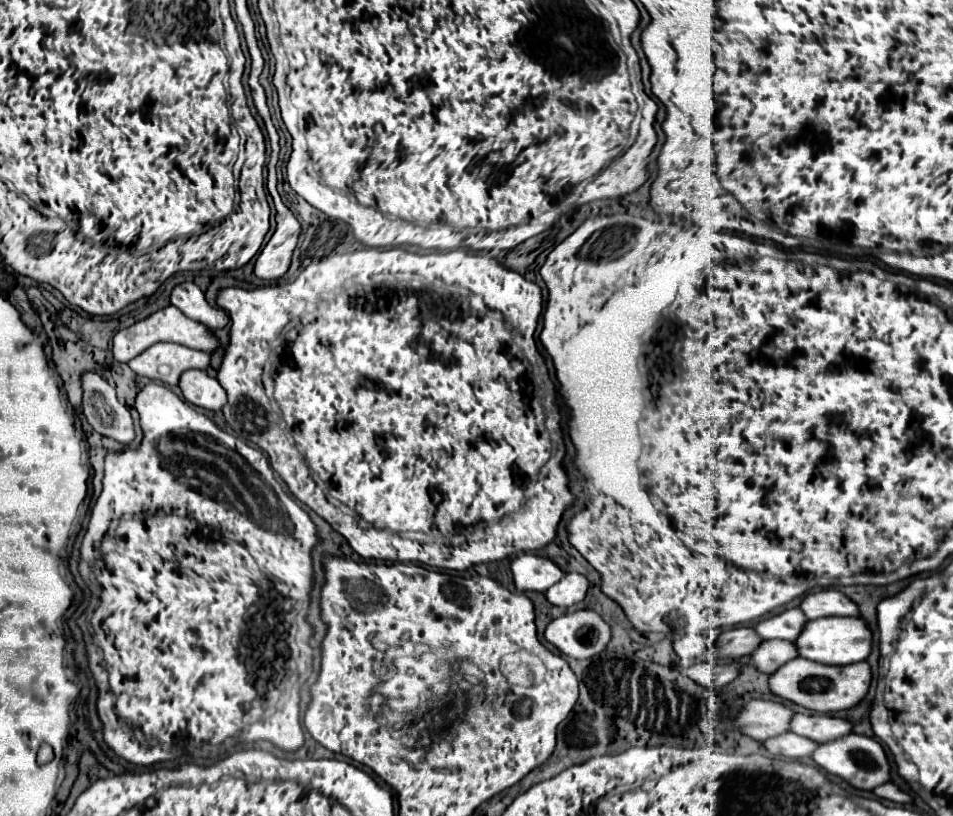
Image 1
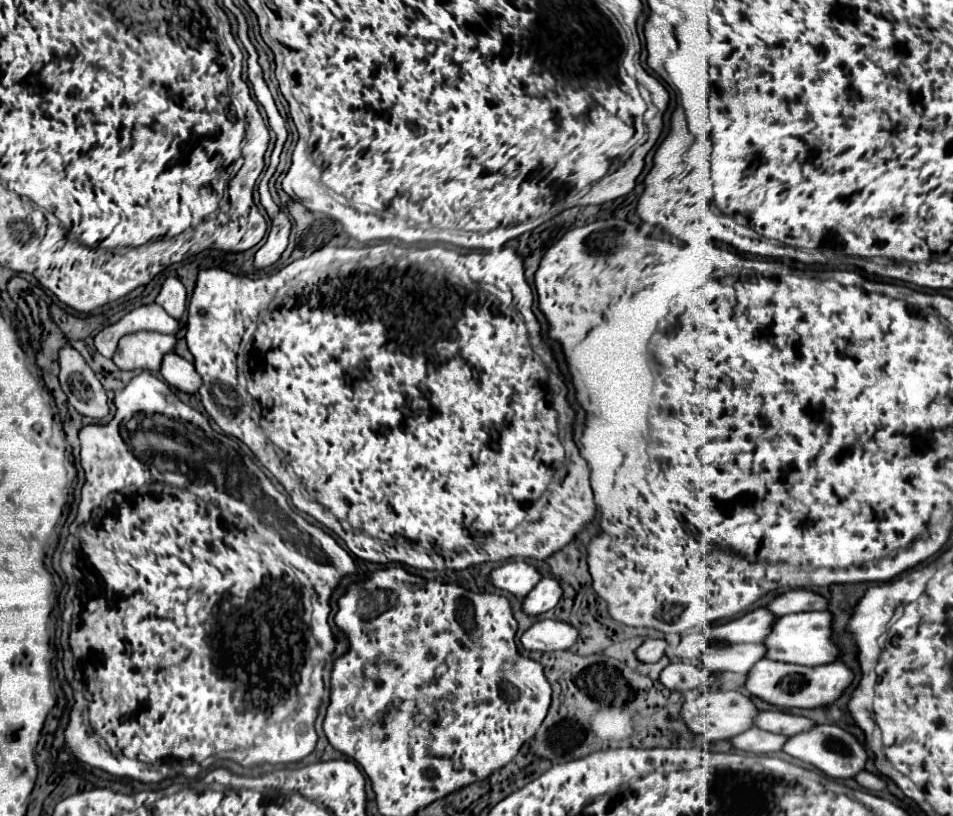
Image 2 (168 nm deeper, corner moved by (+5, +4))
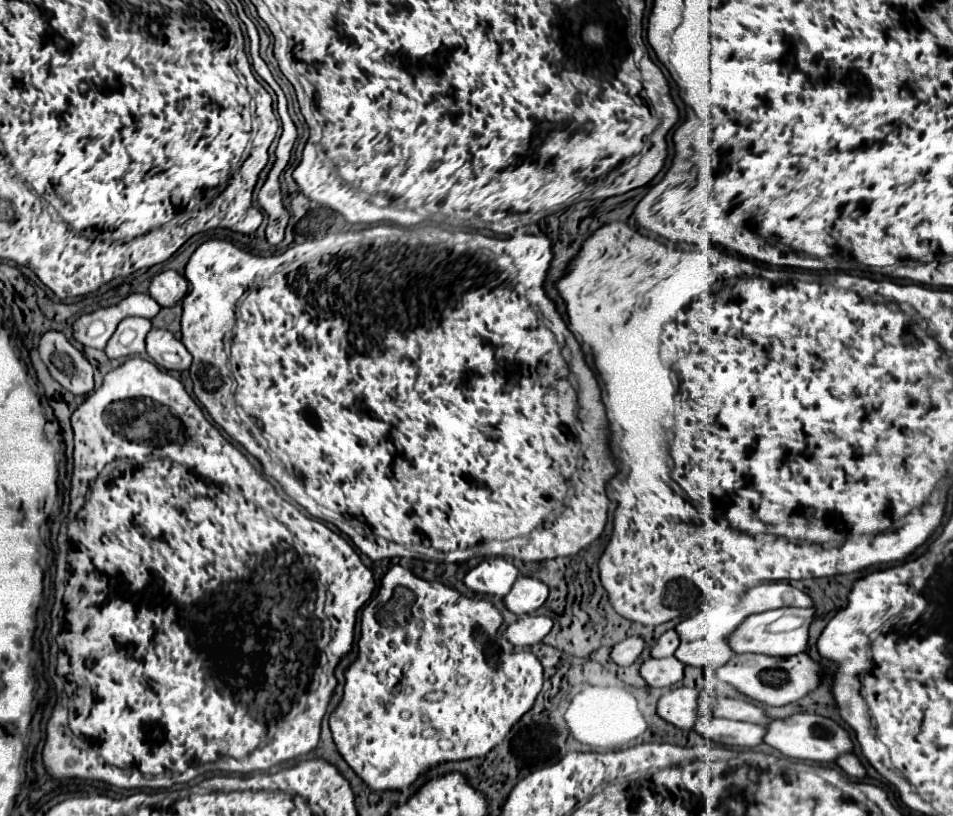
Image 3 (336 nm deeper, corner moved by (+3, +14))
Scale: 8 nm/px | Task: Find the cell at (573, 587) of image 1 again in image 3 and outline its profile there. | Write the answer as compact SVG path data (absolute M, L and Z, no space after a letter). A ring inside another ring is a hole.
M518 578L510 590L510 594L504 598L504 604L514 614L528 614L538 610L546 598L548 598L548 586L538 578Z

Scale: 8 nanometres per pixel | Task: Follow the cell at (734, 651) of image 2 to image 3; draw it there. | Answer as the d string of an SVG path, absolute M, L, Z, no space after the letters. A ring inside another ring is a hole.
M694 640L682 644L674 656L690 666L720 668L730 656L736 656L736 652L730 648L728 640Z

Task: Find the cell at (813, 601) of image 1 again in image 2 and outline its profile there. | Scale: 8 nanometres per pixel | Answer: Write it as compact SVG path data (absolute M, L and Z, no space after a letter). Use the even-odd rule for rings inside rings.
M788 590L766 604L774 616L786 616L792 612L812 612L812 610L826 610L828 600L810 590Z

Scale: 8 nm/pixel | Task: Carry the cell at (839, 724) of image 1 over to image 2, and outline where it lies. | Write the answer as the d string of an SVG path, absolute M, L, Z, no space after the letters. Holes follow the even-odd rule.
M764 710L754 718L754 726L766 732L776 732L784 736L798 734L800 730L808 730L808 726L814 726L810 718L788 714L788 712L778 712L778 710Z

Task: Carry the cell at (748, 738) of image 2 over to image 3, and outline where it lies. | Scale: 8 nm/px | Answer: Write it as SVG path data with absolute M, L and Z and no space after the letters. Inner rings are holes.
M698 718L696 732L700 732L704 738L726 744L726 746L740 746L740 748L754 748L764 742L766 728L750 722L738 722L738 720L726 720L726 718Z

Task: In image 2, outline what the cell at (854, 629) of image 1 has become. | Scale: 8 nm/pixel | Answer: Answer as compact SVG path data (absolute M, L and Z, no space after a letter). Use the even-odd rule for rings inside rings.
M800 612L800 614L788 614L774 620L770 634L764 638L766 656L776 662L786 664L800 664L800 666L820 666L830 664L838 658L838 648L832 644L832 632L830 632L830 620L832 614L828 612Z

